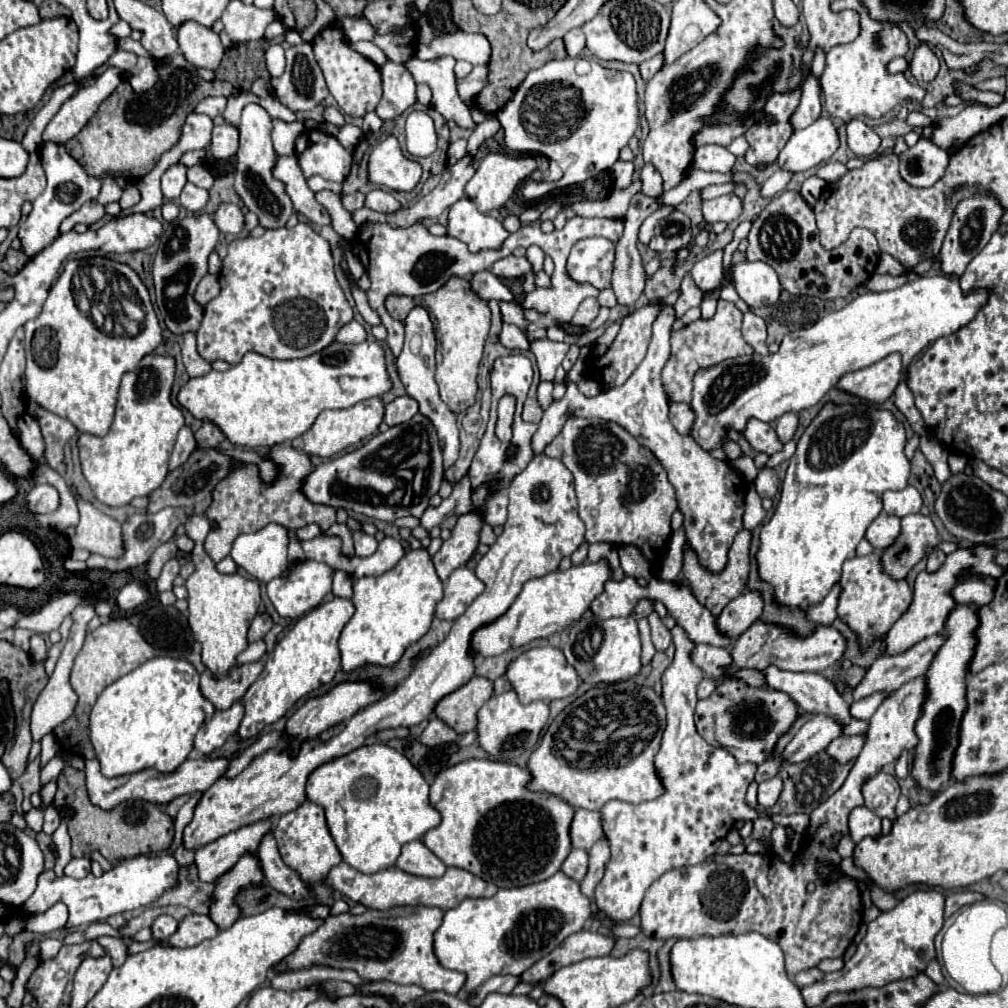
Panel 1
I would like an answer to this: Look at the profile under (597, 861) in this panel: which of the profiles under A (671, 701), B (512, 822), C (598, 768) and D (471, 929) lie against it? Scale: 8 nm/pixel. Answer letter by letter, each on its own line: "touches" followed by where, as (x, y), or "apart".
A: touches (604, 865)
B: apart
C: apart
D: touches (583, 893)

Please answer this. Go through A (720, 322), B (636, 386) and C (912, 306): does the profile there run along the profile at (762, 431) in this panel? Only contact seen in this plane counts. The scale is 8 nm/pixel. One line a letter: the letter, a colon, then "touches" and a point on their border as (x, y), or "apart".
A: apart
B: apart
C: touches (755, 419)

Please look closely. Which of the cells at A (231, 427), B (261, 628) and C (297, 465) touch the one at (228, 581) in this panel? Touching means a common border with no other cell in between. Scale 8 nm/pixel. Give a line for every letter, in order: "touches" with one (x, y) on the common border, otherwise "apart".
A: apart
B: touches (247, 629)
C: touches (205, 538)

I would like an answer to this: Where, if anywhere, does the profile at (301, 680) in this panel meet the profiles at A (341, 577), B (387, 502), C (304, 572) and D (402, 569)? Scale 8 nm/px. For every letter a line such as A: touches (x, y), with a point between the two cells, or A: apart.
A: touches (342, 597)
B: apart
C: touches (308, 611)
D: touches (341, 632)

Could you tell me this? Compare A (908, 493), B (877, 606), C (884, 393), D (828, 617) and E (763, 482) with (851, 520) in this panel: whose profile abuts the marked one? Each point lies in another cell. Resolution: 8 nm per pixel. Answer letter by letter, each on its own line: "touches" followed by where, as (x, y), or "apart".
A: touches (886, 491)
B: touches (842, 565)
C: touches (870, 402)
D: touches (822, 599)
E: touches (779, 487)

